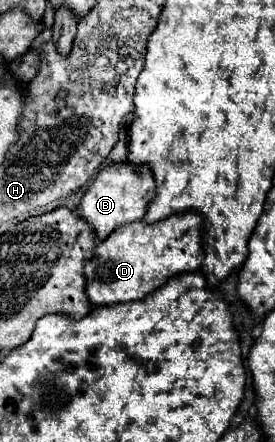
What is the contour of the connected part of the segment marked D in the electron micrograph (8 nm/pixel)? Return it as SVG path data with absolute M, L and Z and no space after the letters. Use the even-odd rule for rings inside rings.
M184 210L184 214L172 214L154 224L140 220L140 222L128 222L116 228L112 234L108 234L108 238L98 242L96 256L84 268L86 292L88 292L90 302L94 306L108 306L108 304L118 304L118 302L140 300L152 290L160 288L168 278L176 276L178 272L200 270L204 262L202 236L204 236L204 216L198 210Z

